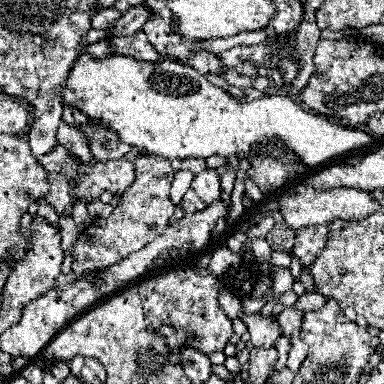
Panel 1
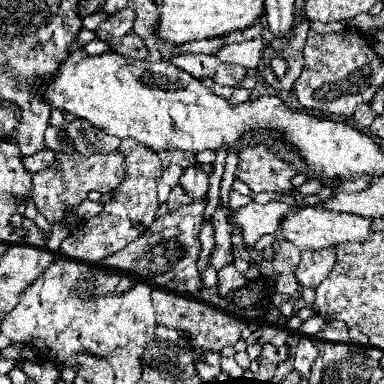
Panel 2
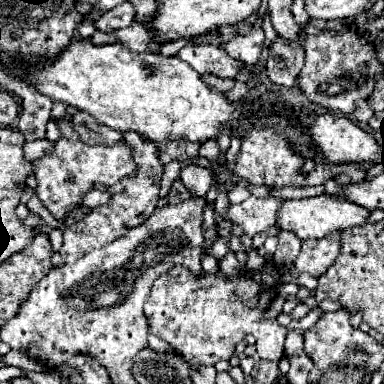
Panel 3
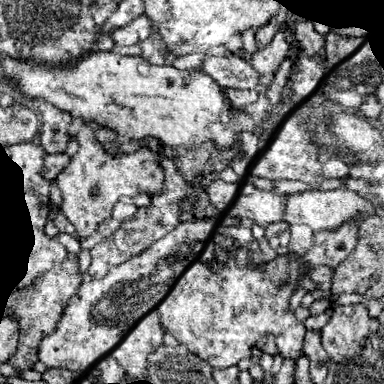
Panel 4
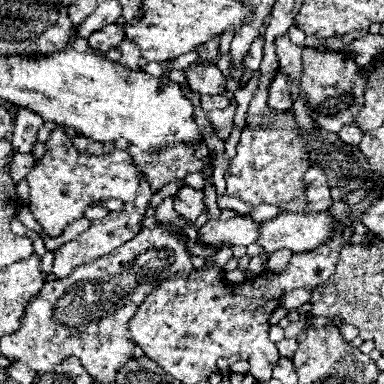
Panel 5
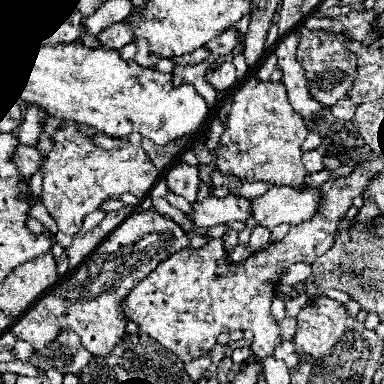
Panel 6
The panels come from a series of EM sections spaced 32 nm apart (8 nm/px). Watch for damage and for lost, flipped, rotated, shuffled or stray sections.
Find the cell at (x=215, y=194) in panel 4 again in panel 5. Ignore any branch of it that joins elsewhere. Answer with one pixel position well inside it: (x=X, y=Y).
(x=189, y=202)

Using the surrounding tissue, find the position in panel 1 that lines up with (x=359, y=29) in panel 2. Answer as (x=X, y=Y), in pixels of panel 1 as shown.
(x=369, y=39)

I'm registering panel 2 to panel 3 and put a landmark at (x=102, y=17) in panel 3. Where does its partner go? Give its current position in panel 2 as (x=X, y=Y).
(x=99, y=25)

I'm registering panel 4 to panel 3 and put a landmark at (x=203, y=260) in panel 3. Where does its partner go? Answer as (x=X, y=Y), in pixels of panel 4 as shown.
(x=217, y=256)

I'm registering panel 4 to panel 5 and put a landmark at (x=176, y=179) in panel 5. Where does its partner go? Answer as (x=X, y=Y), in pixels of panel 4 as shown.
(x=208, y=175)

